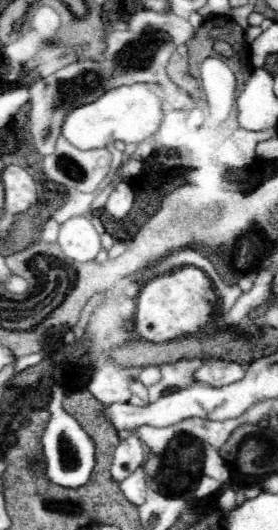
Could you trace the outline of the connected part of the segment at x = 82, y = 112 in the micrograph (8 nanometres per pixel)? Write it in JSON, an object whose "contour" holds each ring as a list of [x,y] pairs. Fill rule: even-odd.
{"contour":[[[133,83],[109,89],[109,93],[103,93],[97,101],[89,105],[79,105],[77,109],[69,111],[61,125],[61,135],[77,149],[101,149],[113,145],[115,141],[141,143],[159,129],[161,119],[161,99],[149,89],[149,85]]]}

